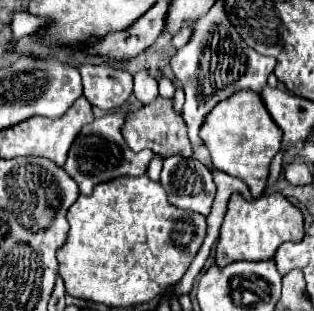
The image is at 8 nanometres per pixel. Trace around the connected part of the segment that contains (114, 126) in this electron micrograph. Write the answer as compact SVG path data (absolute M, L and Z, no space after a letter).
M113 111L105 117L99 117L95 119L93 123L85 125L79 135L75 137L71 149L69 149L69 157L63 165L63 169L67 171L67 175L71 179L75 179L75 183L79 185L81 193L89 195L93 191L93 187L97 183L103 183L103 181L111 181L115 177L121 177L121 175L133 175L133 177L139 177L147 171L147 165L153 157L151 151L139 151L139 153L133 153L127 143L123 141L123 135L121 135L121 125L125 121L127 113L119 113L119 111Z

